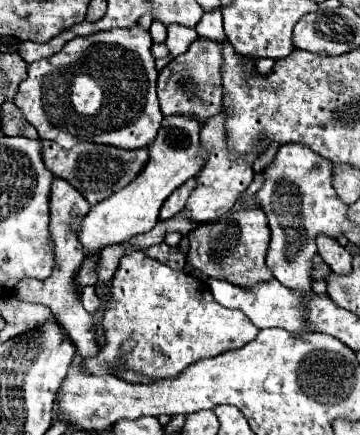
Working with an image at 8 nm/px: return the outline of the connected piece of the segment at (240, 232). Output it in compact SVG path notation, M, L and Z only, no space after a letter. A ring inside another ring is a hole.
M243 208L225 214L221 220L205 222L189 232L189 252L187 264L201 270L209 278L219 278L231 282L239 288L253 288L259 282L273 278L271 270L265 266L265 254L269 248L269 226L261 208Z

